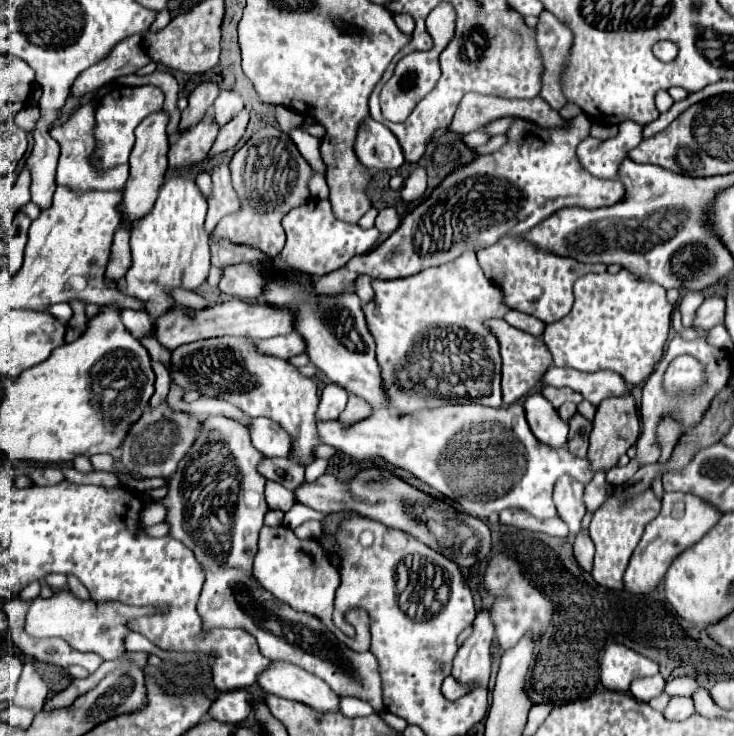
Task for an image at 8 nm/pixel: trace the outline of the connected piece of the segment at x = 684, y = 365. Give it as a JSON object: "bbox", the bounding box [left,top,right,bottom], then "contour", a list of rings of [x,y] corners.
{"bbox":[663,355,703,395],"contour":[[[689,355],[677,357],[669,365],[663,379],[669,395],[679,391],[695,391],[701,385],[701,381],[703,381],[703,365]]]}

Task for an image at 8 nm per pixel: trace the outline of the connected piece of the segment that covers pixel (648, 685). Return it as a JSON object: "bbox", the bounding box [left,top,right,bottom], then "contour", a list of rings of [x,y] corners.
{"bbox":[629,675,665,701],"contour":[[[653,675],[653,677],[643,677],[643,679],[635,679],[631,683],[629,693],[637,699],[637,701],[651,701],[653,697],[661,695],[665,691],[665,679],[661,675]]]}

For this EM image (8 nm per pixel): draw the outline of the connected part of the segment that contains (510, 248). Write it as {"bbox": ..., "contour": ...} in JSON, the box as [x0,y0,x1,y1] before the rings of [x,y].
{"bbox":[477,237,607,323],"contour":[[[503,237],[495,245],[477,251],[479,265],[487,279],[495,281],[505,291],[505,303],[521,313],[533,315],[543,323],[553,323],[565,317],[573,307],[573,283],[587,273],[605,273],[607,265],[587,265],[569,257],[539,251],[533,243],[523,237]]]}

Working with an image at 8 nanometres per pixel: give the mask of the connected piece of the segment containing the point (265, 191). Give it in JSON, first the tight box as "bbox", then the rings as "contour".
{"bbox":[213,127,313,259],"contour":[[[265,127],[255,133],[231,159],[231,183],[241,199],[241,211],[227,215],[213,231],[213,239],[229,237],[233,243],[257,247],[271,259],[279,257],[285,245],[281,219],[297,205],[309,199],[309,179],[313,175],[309,163],[301,157],[287,133]]]}

